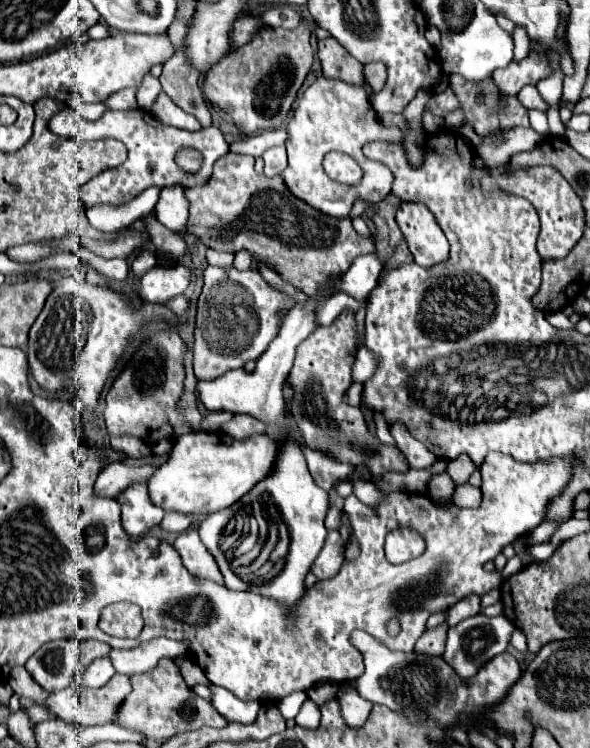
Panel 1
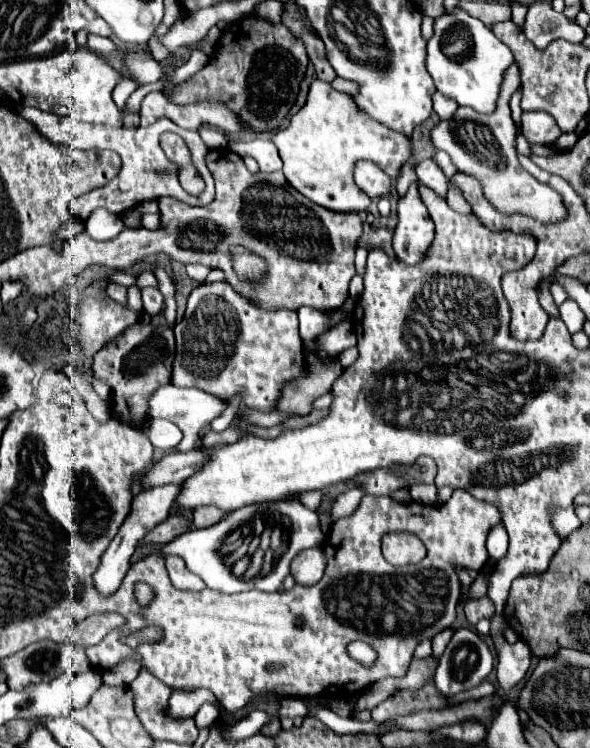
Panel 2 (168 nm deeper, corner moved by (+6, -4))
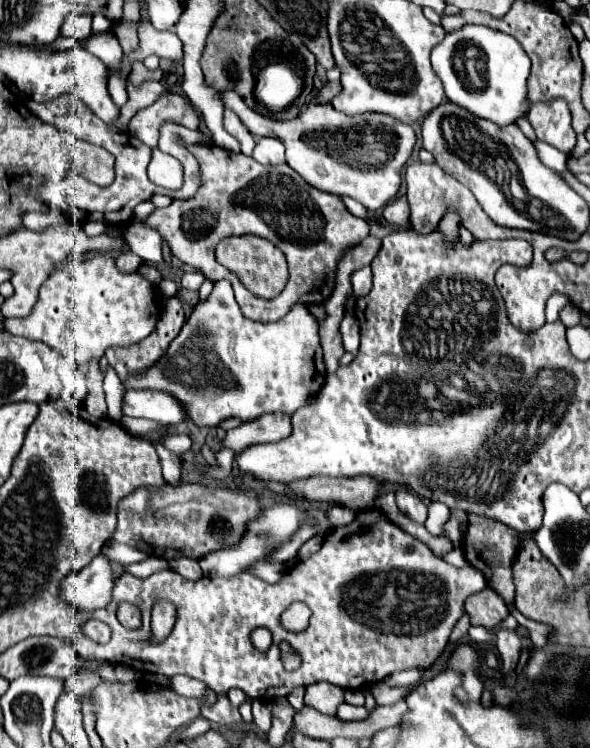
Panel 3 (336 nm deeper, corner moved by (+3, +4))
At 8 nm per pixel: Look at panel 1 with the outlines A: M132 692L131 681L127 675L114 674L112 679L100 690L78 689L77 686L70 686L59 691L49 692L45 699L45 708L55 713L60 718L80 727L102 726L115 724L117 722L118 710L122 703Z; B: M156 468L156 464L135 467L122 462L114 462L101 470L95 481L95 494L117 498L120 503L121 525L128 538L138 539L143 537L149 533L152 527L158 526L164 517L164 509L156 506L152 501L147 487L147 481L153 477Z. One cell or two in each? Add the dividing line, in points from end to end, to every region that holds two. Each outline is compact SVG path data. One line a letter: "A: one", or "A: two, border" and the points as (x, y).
A: one
B: two, border (146, 483), (132, 483), (117, 497)

